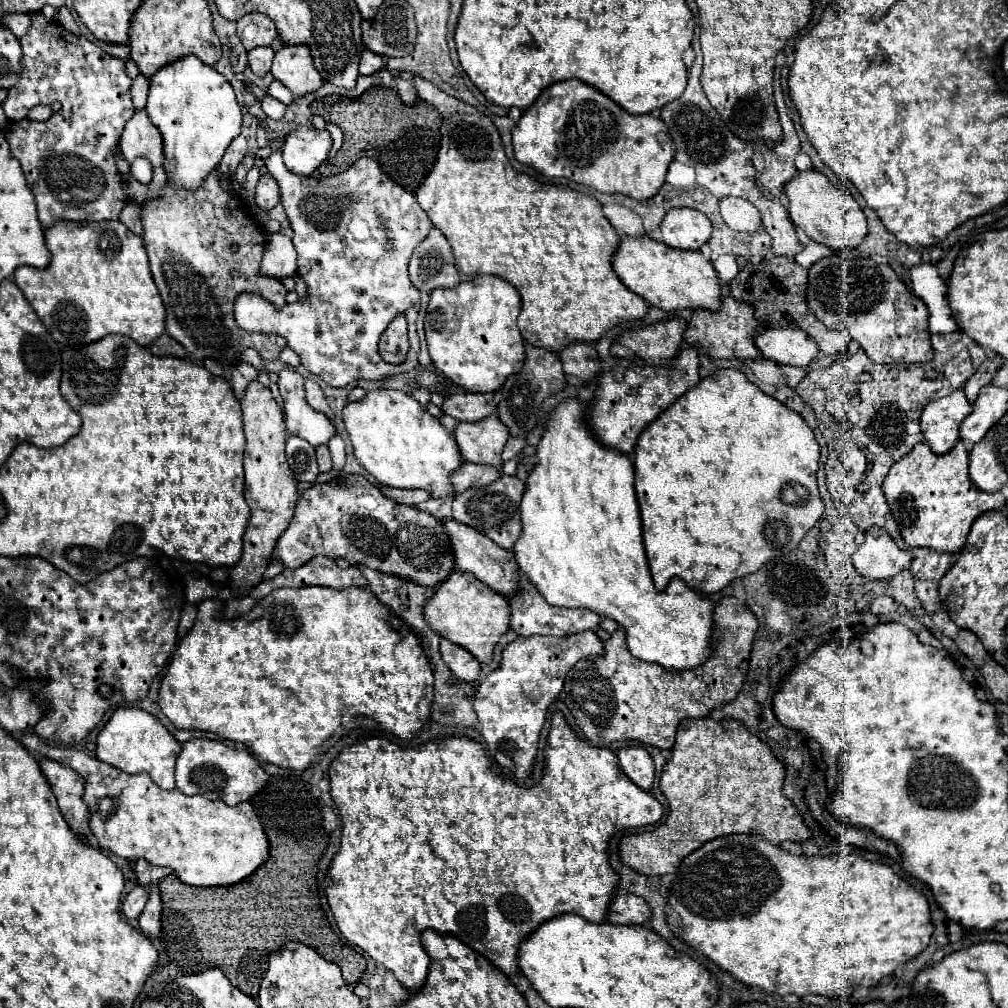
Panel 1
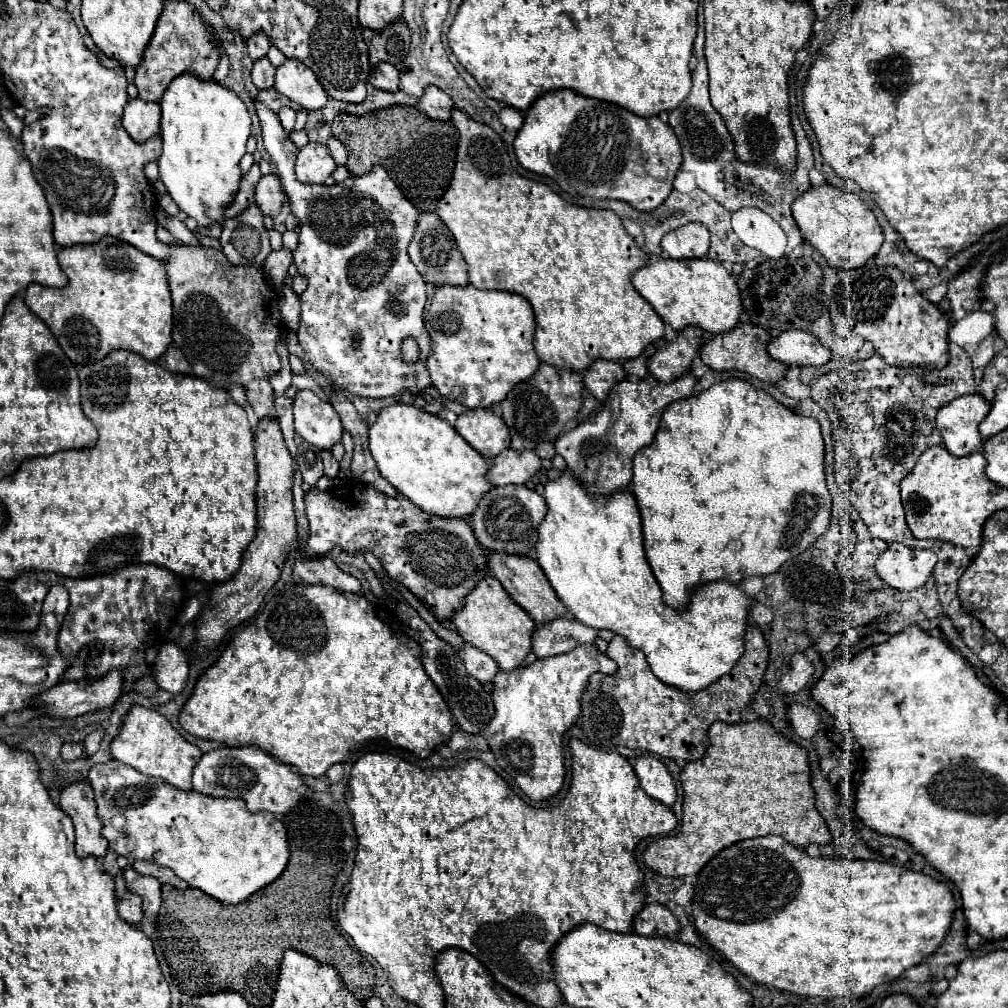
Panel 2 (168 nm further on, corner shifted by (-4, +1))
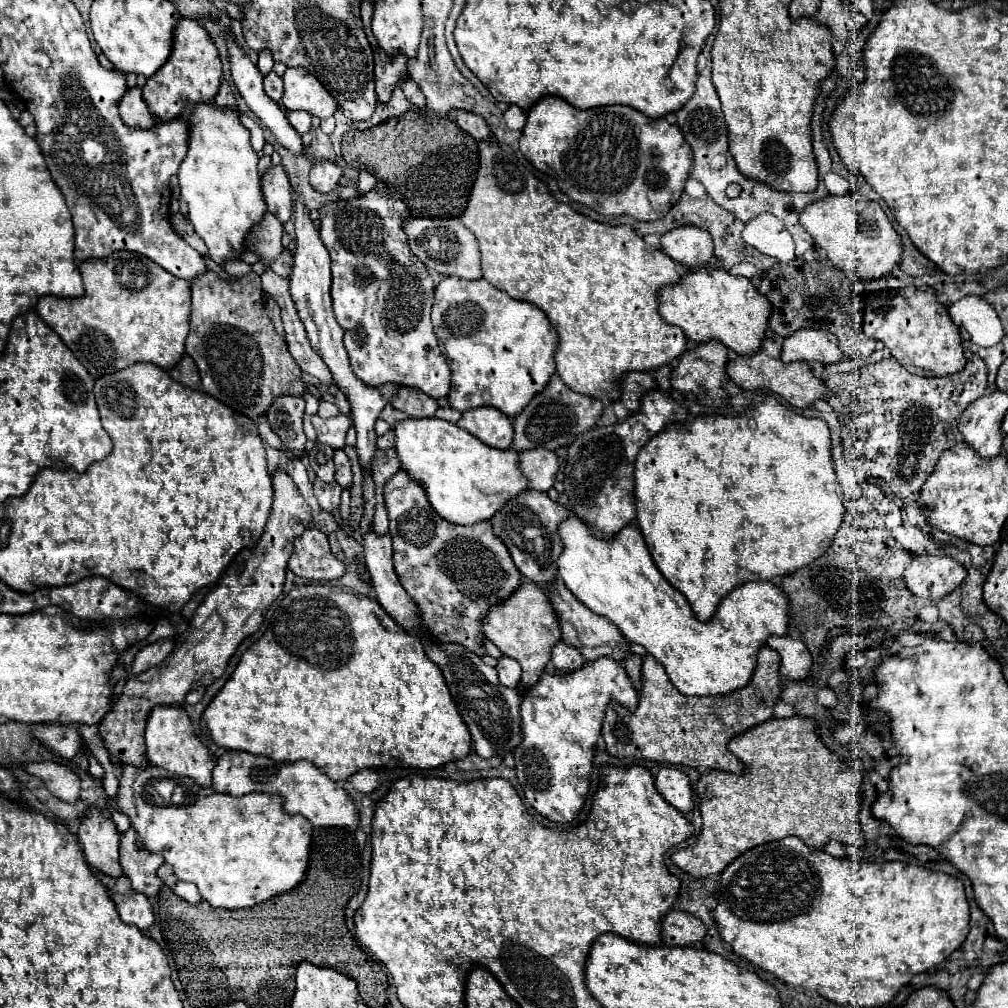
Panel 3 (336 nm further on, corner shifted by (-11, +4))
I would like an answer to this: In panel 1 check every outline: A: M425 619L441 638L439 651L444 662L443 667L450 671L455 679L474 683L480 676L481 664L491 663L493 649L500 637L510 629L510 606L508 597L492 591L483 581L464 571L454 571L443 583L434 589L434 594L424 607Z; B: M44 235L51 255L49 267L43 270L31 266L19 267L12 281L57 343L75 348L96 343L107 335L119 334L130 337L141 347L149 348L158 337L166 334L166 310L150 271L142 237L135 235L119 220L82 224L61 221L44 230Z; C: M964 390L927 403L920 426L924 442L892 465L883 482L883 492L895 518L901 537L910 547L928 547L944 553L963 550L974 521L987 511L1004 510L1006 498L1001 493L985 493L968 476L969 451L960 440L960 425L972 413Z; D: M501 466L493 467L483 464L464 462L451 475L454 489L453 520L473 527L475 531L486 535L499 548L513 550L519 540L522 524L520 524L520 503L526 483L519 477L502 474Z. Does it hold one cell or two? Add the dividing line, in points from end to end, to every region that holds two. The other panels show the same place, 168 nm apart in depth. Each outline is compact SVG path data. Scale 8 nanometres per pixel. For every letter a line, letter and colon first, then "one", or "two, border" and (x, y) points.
A: two, border (442, 638), (448, 638), (456, 644), (463, 646), (482, 663)
B: one
C: two, border (959, 439), (943, 454), (935, 452), (925, 441)
D: two, border (502, 474), (484, 486), (467, 488), (454, 494)

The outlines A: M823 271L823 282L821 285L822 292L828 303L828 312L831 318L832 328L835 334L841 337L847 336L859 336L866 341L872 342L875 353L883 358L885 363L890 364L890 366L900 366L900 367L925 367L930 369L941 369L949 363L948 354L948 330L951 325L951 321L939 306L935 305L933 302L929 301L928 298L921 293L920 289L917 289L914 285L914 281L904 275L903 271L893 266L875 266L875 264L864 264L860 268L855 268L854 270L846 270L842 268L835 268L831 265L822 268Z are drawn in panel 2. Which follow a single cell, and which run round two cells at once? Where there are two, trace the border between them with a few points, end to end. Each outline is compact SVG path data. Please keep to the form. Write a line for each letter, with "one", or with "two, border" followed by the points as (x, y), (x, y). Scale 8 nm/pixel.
A: one

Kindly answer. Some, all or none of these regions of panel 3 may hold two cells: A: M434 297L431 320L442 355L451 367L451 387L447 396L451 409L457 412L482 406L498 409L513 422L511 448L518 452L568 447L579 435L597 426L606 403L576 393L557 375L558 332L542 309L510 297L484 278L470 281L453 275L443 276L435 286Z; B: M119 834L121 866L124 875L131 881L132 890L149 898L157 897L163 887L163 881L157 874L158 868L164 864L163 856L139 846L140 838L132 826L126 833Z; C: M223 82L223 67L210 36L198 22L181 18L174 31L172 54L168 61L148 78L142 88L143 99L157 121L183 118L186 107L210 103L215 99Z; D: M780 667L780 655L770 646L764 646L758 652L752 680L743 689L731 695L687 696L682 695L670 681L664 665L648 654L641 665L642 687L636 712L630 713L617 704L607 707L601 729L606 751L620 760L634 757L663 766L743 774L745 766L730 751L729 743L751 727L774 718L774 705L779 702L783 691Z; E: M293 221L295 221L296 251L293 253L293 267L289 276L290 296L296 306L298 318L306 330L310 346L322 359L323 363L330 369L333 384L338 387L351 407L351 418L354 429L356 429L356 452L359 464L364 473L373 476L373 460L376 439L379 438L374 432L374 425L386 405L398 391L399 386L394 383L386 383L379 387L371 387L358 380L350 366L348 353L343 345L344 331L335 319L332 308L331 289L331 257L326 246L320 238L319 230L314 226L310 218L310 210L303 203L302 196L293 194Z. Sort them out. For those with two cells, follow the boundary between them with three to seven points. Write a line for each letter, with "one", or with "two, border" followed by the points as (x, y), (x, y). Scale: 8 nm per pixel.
A: two, border (556, 374), (550, 379), (545, 388), (511, 420)
B: one
C: one
D: one
E: one

